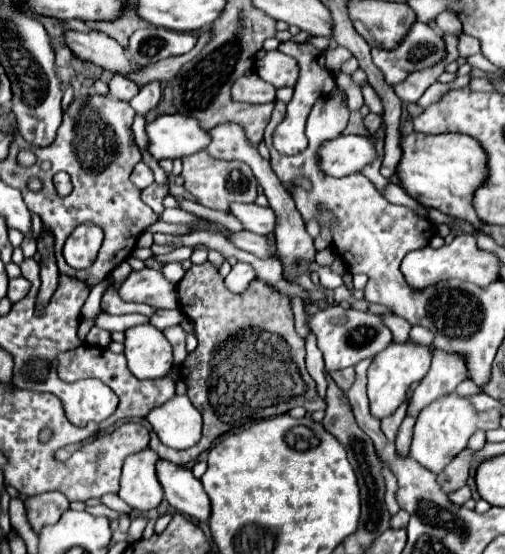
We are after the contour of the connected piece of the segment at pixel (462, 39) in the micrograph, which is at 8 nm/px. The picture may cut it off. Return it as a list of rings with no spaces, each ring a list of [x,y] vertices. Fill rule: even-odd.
[[[461,34],[461,36],[459,36],[459,46],[457,46],[457,50],[459,50],[459,56],[461,56],[461,58],[465,58],[465,56],[469,56],[469,54],[475,54],[475,52],[479,52],[479,40],[473,38],[473,36]]]

